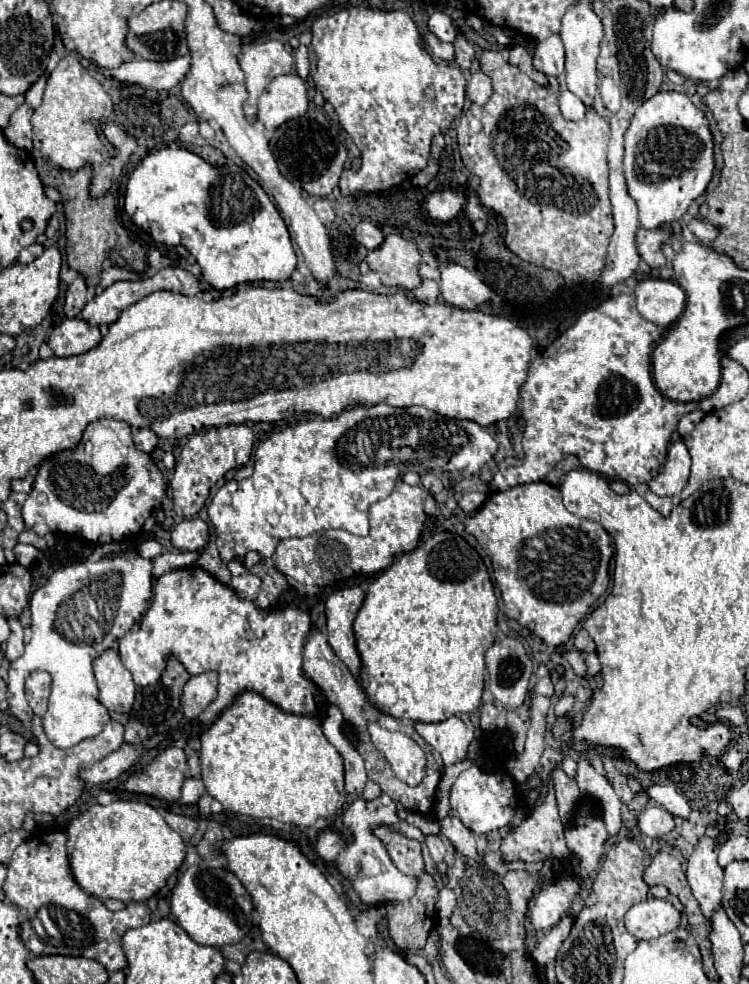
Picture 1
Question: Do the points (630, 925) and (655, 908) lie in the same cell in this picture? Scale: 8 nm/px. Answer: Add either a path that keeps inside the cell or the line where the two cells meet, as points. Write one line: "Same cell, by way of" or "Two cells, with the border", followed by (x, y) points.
Same cell, by way of (640, 913)

